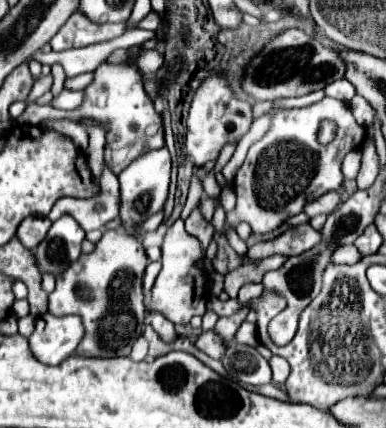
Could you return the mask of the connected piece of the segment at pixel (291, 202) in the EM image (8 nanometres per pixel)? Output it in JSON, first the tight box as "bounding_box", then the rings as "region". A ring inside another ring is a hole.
{"bounding_box":[224,97,366,235],"region":[[[324,97],[310,107],[278,111],[266,135],[248,149],[246,161],[234,177],[232,189],[236,193],[236,207],[226,213],[224,229],[236,229],[238,223],[248,223],[252,233],[258,235],[278,229],[308,203],[342,185],[340,163],[348,151],[362,145],[364,137],[366,129],[354,121],[348,105],[338,99]],[[322,121],[334,121],[338,129],[330,145],[318,143],[318,125]]]}

